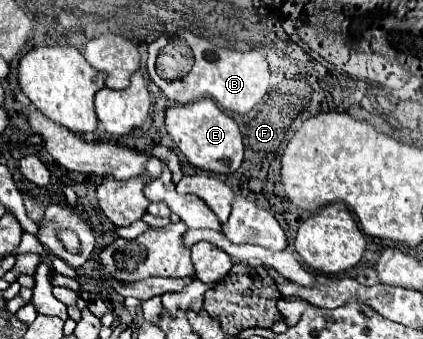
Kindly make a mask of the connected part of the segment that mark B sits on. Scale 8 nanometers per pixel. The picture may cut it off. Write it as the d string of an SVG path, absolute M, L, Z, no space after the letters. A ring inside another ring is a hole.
M184 31L184 43L188 43L188 47L192 47L194 67L192 67L192 71L188 71L188 75L184 75L184 79L176 79L176 83L164 83L164 79L160 79L160 75L156 75L156 55L160 55L160 47L164 47L164 37L160 37L160 39L156 39L148 45L146 69L150 73L150 79L160 87L160 91L172 103L182 103L184 105L184 103L194 103L202 97L210 97L222 109L244 115L244 113L252 111L262 101L262 97L268 93L270 71L268 71L266 59L258 51L242 53L242 51L218 49L210 41L194 37L188 31Z

